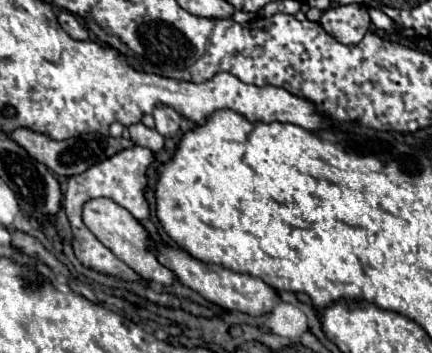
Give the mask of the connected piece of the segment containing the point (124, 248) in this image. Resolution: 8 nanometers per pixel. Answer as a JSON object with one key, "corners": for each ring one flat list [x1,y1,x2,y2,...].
{"corners":[[93,199,85,203,83,207,83,221,91,229,91,233,107,247,111,249,121,261,125,261,135,273,149,281,157,281,161,285,173,285,175,275,171,269,161,265,157,261,157,245,155,239,149,235,149,231,121,205,117,205,111,199]]}

